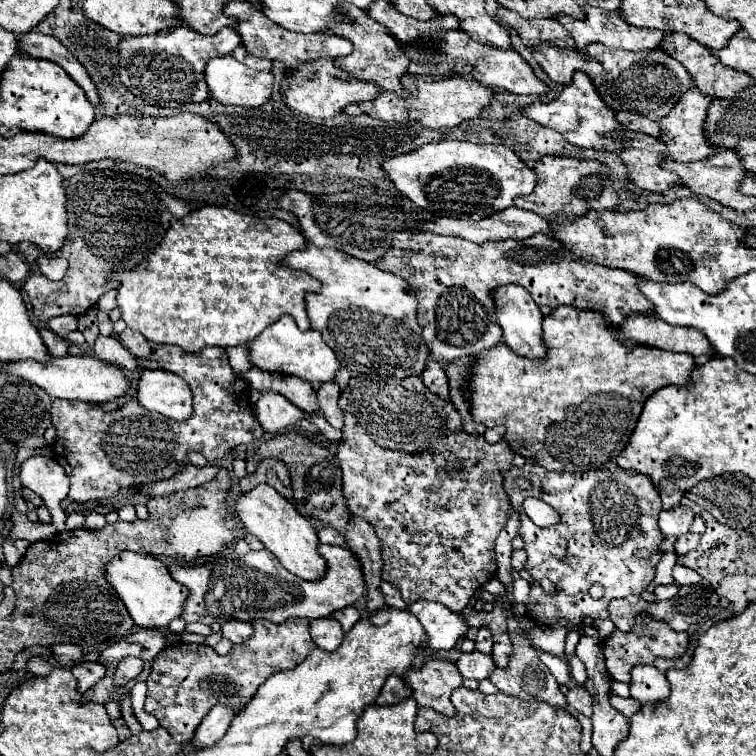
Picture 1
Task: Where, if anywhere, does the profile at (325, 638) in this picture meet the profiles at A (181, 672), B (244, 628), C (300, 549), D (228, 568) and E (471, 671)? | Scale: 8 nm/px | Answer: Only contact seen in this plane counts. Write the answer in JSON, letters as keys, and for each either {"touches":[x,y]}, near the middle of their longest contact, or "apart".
{"A":{"touches":[310,635]},"B":"apart","C":"apart","D":{"touches":[319,617]},"E":"apart"}

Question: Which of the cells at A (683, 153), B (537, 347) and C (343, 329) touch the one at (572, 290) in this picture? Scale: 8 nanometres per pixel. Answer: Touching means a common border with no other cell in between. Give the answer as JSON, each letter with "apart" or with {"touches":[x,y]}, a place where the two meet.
{"A":"apart","B":{"touches":[494,303]},"C":{"touches":[417,303]}}

